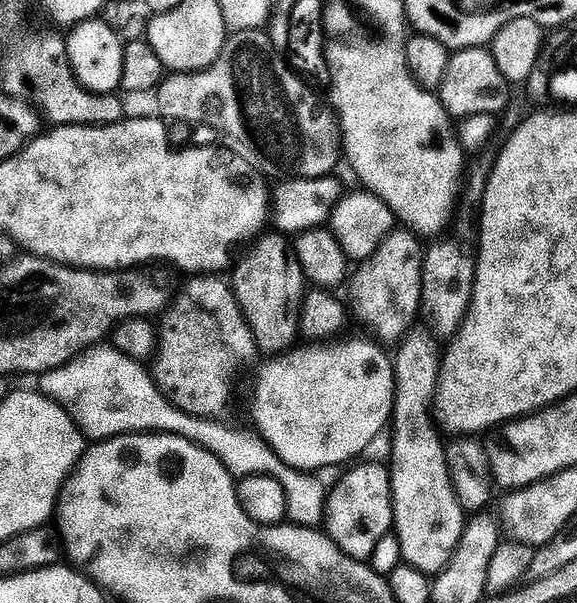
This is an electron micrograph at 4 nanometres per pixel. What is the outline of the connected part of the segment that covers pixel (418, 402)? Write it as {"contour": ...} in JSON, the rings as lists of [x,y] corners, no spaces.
{"contour":[[[415,328],[402,339],[397,347],[398,358],[396,354],[393,359],[394,466],[390,470],[390,491],[394,497],[394,530],[405,565],[427,576],[441,574],[452,561],[468,521],[468,514],[454,490],[443,435],[432,421],[438,375],[442,372],[443,355],[440,350],[438,354],[438,346],[439,341],[429,329]]]}

